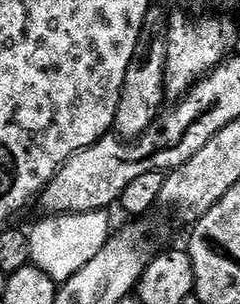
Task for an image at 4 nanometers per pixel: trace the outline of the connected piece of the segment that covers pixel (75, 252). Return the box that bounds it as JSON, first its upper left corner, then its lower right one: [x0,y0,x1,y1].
[30,211,111,283]

